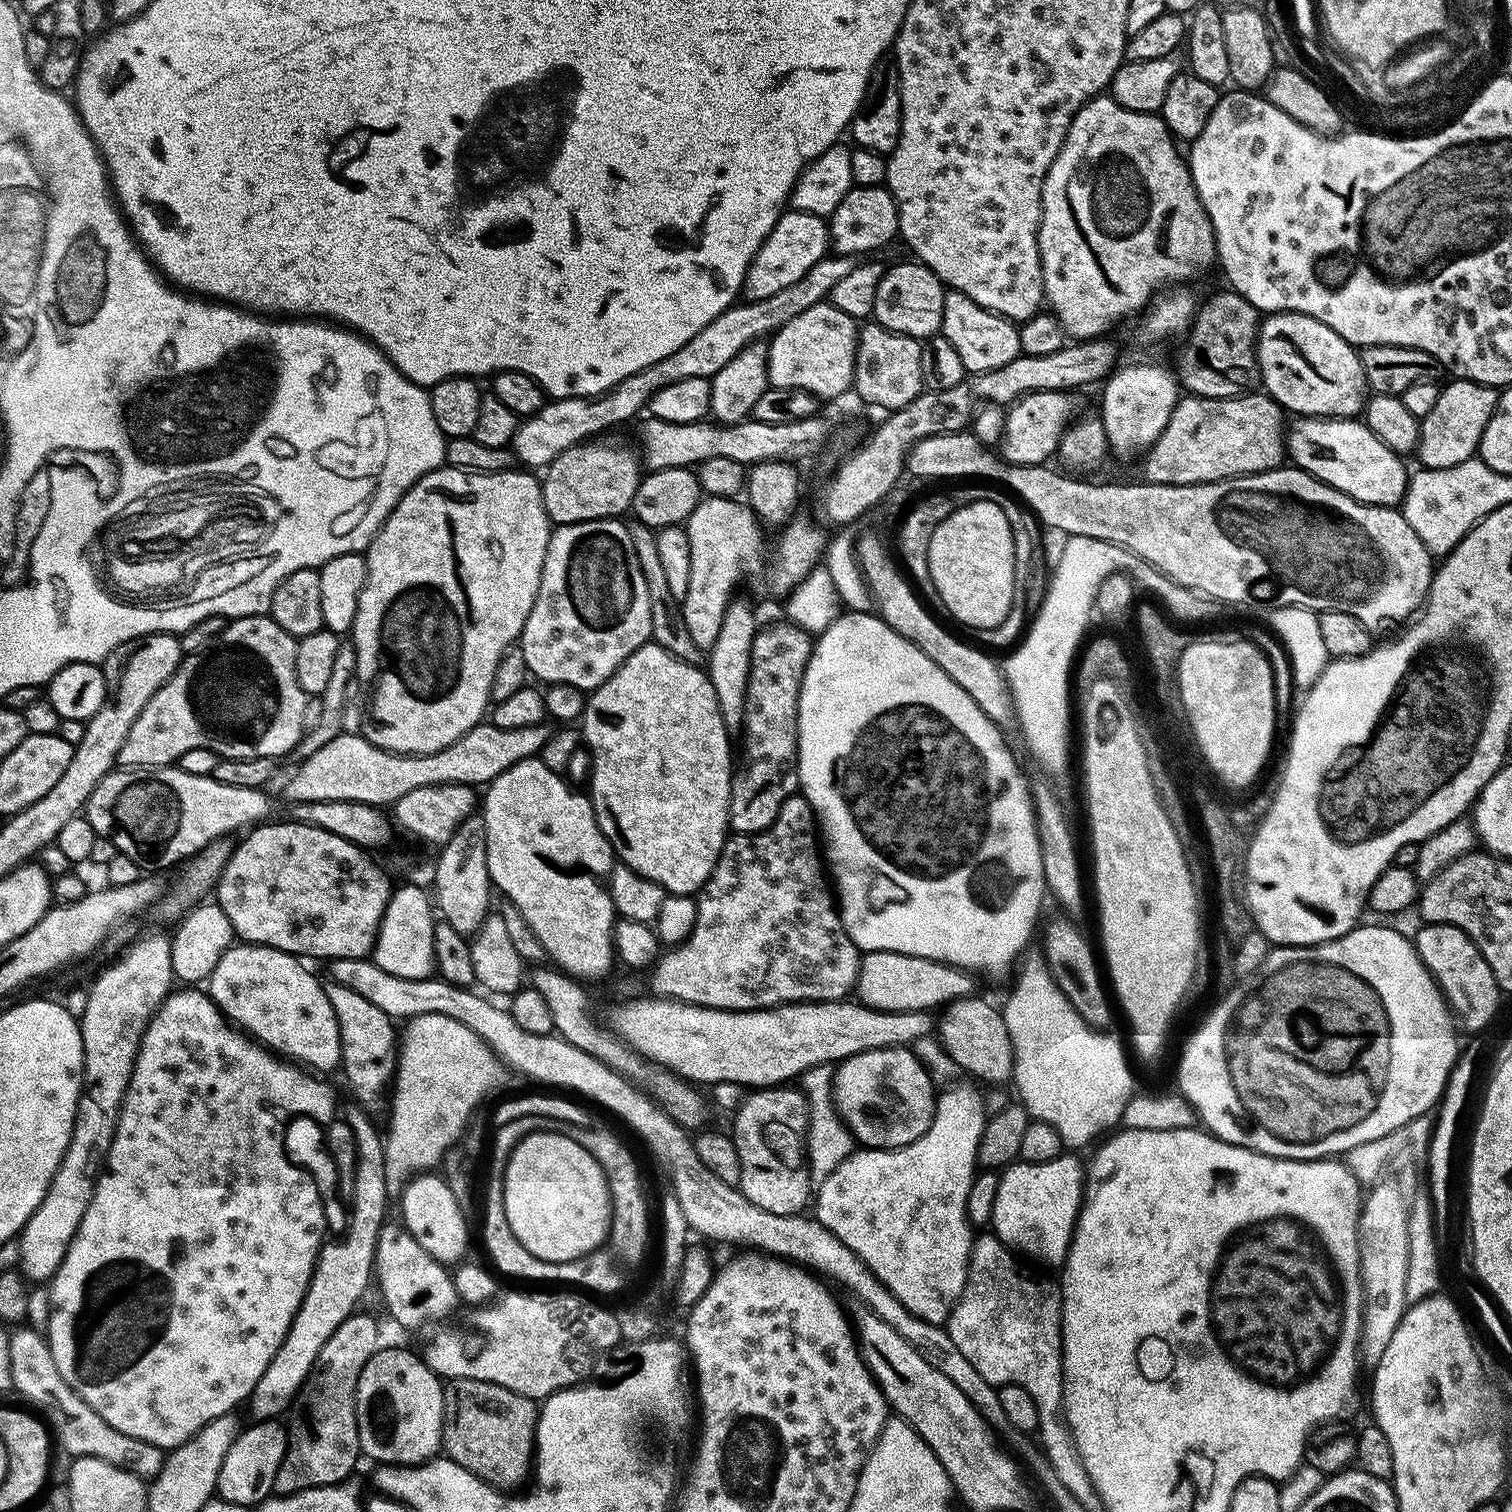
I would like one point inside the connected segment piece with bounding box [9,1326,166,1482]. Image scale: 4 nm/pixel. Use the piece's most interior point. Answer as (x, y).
(83, 1432)

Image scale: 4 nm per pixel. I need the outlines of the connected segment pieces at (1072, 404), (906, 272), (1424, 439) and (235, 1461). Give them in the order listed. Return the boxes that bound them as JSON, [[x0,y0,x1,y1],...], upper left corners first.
[[1002,391,1080,468],[875,264,947,342],[1418,379,1501,471],[218,1420,288,1509]]

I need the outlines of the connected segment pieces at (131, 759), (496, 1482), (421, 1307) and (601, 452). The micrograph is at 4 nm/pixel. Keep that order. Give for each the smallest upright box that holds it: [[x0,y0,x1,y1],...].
[[118,616,310,770],[444,1379,539,1494],[376,1223,461,1330],[543,442,642,525]]

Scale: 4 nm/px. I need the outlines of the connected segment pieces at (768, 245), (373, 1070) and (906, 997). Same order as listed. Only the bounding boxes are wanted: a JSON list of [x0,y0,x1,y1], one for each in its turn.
[[743,210,832,303],[324,982,398,1114],[858,952,977,1012]]

